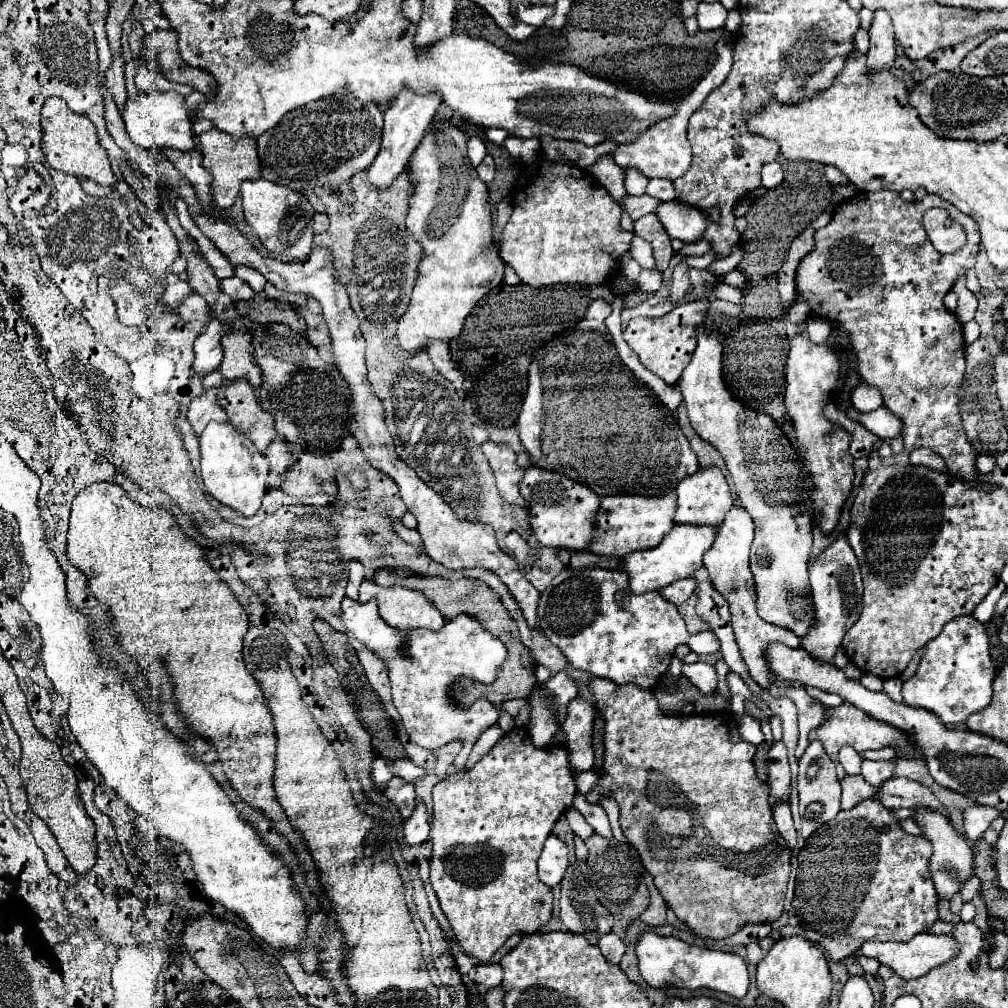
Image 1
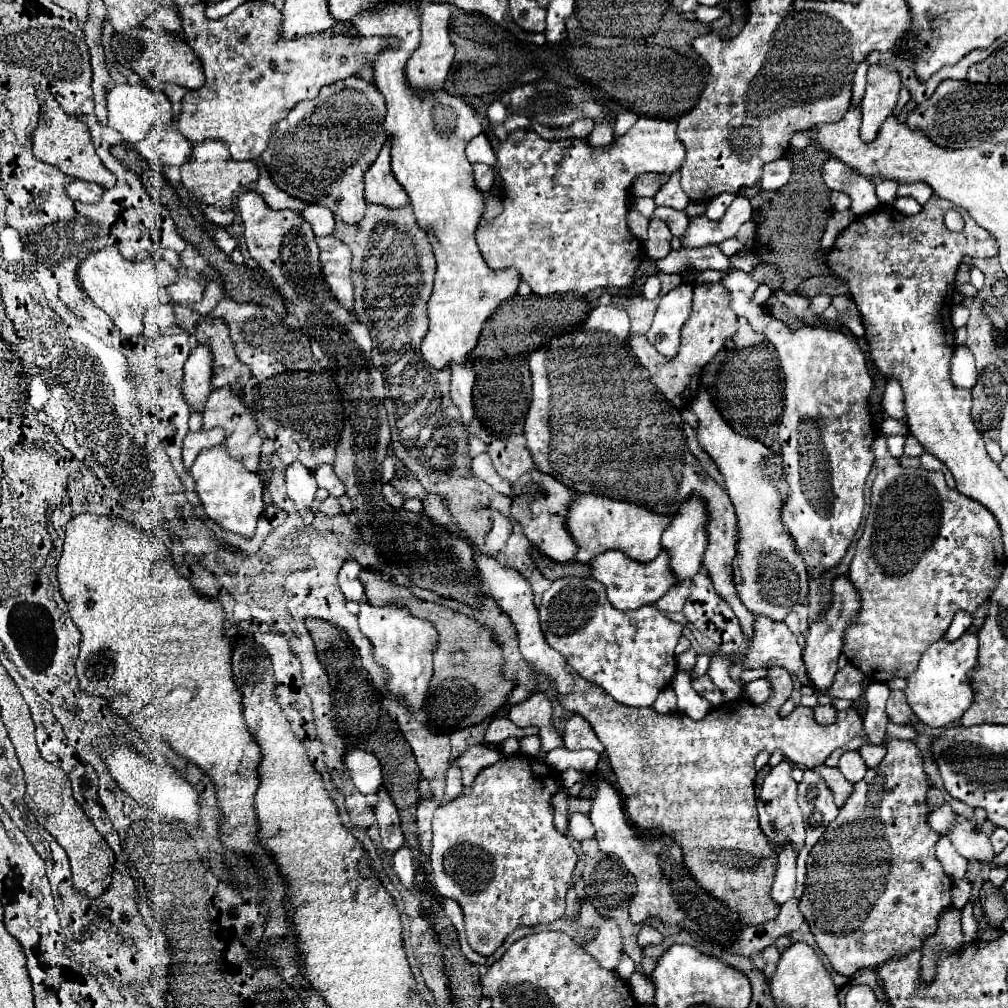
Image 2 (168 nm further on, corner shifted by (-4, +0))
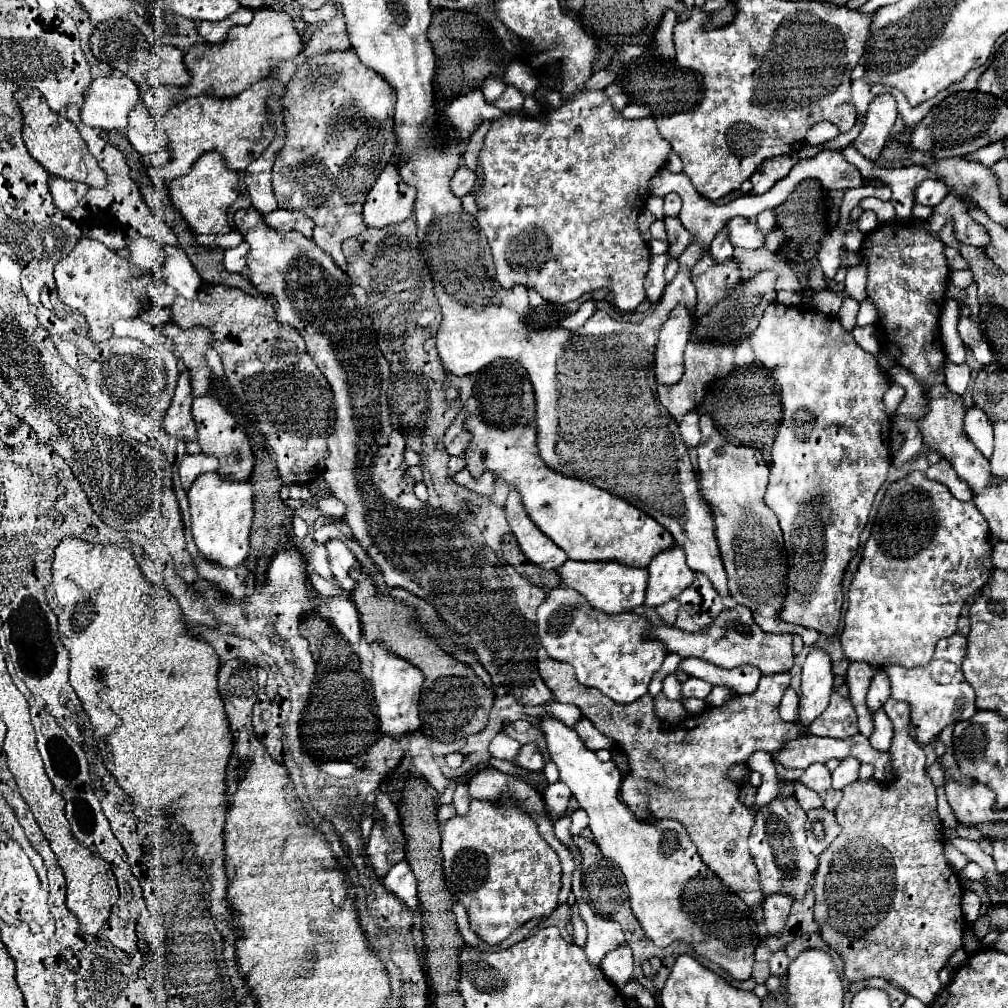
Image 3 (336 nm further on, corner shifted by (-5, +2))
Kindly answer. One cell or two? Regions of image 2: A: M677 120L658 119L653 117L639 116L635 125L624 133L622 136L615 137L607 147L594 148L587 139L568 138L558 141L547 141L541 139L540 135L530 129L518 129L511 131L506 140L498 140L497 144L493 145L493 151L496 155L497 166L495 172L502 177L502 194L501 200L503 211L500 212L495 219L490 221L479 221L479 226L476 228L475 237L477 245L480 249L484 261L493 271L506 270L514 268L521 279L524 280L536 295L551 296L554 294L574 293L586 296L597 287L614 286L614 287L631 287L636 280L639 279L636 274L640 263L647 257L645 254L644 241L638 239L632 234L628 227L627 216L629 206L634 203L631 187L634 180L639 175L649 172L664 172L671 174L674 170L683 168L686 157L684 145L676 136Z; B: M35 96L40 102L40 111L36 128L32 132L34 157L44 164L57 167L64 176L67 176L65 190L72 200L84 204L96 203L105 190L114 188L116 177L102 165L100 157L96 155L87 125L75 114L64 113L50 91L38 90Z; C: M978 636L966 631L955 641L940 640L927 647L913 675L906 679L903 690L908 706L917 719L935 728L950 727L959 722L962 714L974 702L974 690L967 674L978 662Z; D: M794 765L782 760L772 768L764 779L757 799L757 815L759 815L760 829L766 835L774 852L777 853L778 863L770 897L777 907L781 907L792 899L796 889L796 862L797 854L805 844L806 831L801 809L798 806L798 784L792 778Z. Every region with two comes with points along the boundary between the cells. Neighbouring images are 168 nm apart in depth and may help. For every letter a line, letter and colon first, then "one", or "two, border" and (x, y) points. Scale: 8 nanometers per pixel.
A: one
B: two, border (68, 179), (72, 177), (95, 182), (104, 190)
C: one
D: two, border (779, 854), (779, 851), (785, 845), (789, 845), (796, 854)

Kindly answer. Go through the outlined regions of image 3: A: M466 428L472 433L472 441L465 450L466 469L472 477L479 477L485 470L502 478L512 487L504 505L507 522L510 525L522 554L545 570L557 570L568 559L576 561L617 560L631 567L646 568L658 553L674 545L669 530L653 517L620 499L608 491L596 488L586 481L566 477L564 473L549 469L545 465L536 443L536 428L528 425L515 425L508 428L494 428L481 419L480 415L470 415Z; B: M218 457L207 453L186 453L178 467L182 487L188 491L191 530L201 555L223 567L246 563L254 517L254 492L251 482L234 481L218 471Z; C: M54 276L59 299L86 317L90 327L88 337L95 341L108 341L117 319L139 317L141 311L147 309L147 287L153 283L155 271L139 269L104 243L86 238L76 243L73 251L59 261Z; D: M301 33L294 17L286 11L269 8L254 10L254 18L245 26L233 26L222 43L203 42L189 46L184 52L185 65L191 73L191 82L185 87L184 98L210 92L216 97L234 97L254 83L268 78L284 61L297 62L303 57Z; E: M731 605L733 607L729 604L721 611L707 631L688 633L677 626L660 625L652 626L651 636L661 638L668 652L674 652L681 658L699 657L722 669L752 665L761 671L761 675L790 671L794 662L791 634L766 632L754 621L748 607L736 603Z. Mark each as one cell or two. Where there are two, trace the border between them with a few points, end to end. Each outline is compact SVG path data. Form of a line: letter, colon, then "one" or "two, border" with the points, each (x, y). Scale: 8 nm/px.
A: two, border (512, 488), (514, 487), (520, 494), (523, 506), (534, 524), (569, 558)
B: two, border (217, 470), (205, 471), (199, 474), (192, 481), (188, 490)
C: one
D: one
E: one

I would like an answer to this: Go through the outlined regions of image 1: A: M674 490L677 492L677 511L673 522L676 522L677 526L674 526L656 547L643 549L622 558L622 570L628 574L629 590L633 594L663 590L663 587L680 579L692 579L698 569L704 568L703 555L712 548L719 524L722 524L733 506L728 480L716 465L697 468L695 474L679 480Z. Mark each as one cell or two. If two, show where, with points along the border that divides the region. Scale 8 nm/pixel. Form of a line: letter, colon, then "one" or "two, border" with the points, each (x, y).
A: two, border (677, 525), (698, 525), (718, 525)

